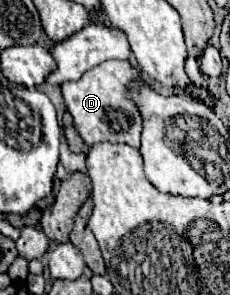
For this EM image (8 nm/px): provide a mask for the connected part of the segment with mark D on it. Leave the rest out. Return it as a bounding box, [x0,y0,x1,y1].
[61,61,141,149]

